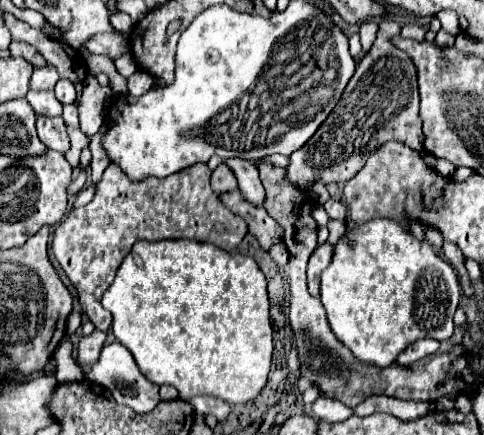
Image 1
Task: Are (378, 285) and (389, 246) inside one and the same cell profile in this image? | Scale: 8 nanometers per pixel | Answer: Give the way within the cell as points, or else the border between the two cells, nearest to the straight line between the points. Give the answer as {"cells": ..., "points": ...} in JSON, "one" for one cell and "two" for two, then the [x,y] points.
{"cells":"one","points":[[387,286]]}

